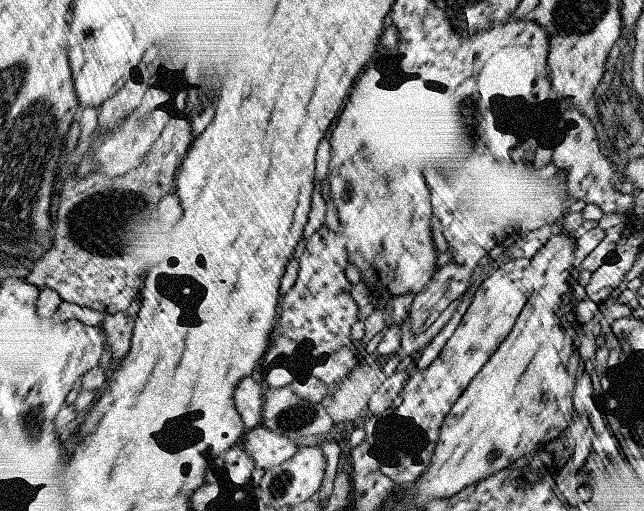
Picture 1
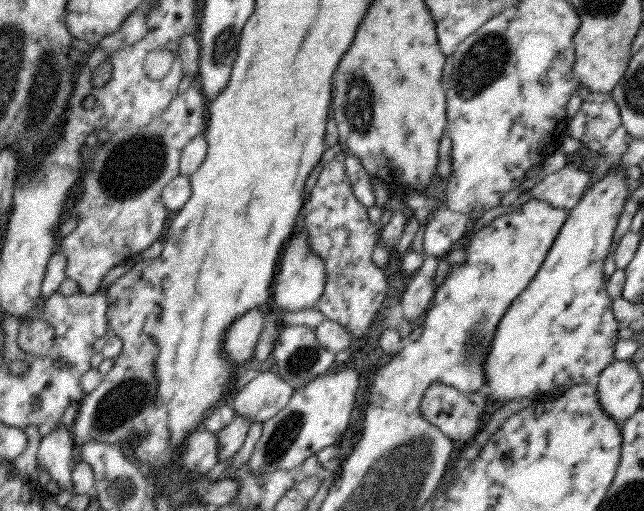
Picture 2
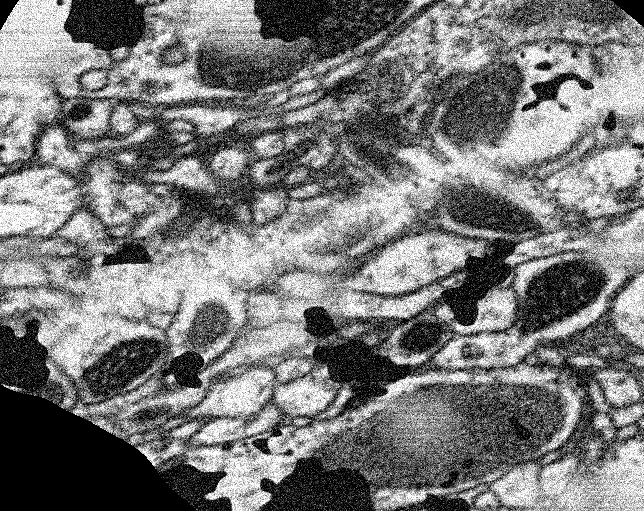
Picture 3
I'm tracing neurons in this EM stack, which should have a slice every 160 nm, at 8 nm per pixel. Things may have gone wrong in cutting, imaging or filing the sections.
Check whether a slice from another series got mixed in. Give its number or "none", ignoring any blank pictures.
none

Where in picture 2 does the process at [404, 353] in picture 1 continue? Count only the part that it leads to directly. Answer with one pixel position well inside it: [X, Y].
[562, 190]

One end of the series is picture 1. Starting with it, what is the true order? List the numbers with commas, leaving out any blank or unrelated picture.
1, 2, 3

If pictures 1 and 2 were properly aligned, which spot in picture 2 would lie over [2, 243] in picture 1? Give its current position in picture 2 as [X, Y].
[20, 197]

